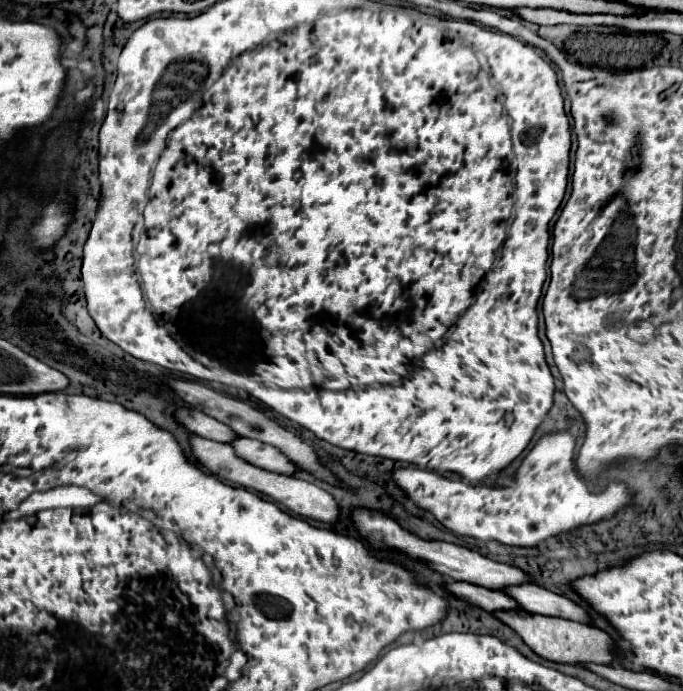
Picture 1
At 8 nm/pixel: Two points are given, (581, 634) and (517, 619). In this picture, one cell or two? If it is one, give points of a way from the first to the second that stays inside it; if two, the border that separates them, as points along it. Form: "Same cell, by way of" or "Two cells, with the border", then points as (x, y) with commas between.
Same cell, by way of (549, 623)

